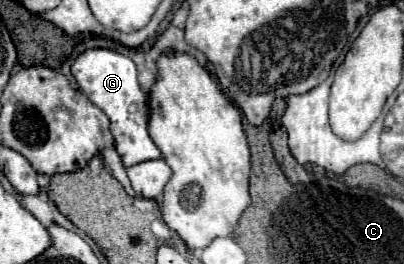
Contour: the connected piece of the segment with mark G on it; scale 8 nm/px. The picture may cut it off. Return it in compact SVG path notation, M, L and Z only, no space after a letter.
M89 49L75 59L71 69L81 93L85 93L89 101L95 103L109 117L111 133L115 137L115 149L121 155L123 167L131 167L149 159L159 159L161 151L147 133L147 95L141 91L137 83L135 63L129 57L115 51Z

